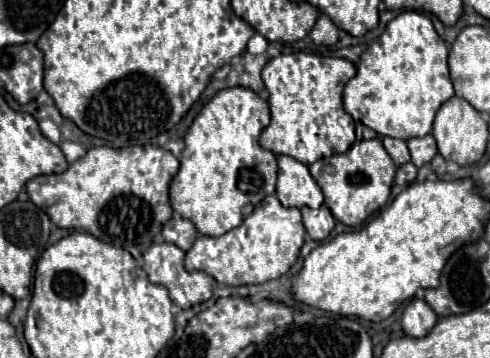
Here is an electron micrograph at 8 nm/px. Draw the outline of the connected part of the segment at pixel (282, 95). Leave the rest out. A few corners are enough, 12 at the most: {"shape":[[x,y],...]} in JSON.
{"shape":[[279,55],[263,149],[311,165],[355,143],[351,61]]}

